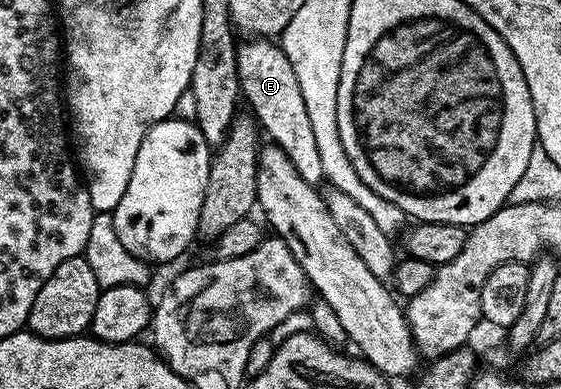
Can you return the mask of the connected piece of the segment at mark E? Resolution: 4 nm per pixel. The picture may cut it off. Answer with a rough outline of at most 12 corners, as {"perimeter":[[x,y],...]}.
{"perimeter":[[269,39],[237,47],[260,132],[314,187],[325,181],[295,67]]}

